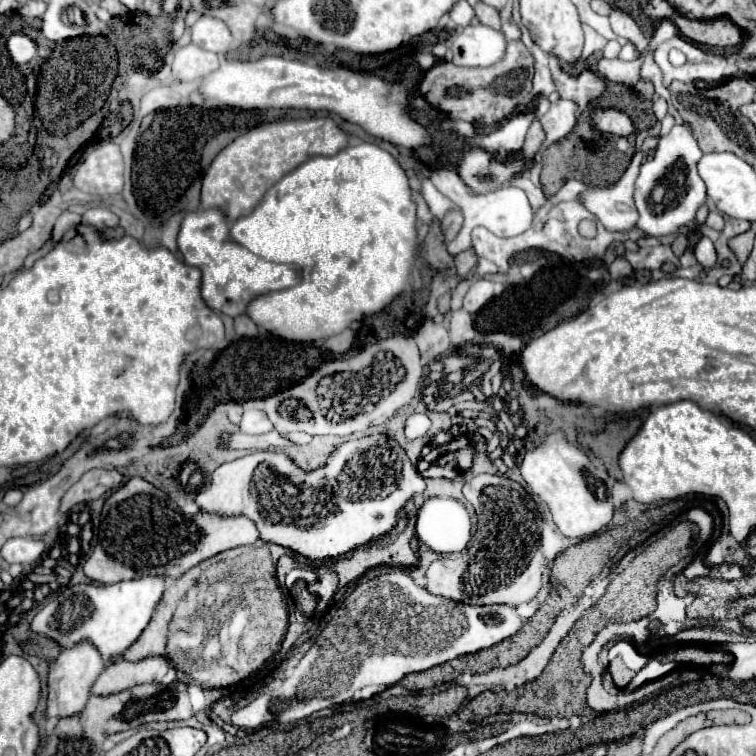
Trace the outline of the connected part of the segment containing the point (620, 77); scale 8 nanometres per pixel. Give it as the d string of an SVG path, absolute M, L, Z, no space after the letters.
M603 59L597 63L597 73L603 79L615 81L615 83L637 83L639 81L639 67L641 61L619 61L619 59Z

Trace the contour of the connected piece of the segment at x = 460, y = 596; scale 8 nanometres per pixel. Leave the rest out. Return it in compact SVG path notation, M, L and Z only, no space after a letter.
M477 475L463 487L465 499L473 505L477 513L477 531L469 545L469 551L455 559L437 559L429 565L425 577L425 589L433 595L441 595L465 605L521 605L535 599L541 589L541 577L545 569L545 557L541 553L541 529L543 519L539 515L533 497L515 481L501 475Z

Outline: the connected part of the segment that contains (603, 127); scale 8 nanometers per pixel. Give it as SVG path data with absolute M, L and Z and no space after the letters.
M593 107L591 121L603 133L613 133L619 137L629 137L635 127L629 115L617 107Z

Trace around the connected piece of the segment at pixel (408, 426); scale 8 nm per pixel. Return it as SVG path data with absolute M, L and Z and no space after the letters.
M413 413L405 419L403 431L405 431L405 437L409 441L413 441L413 439L419 439L419 437L427 435L429 427L431 427L431 419L425 413Z

